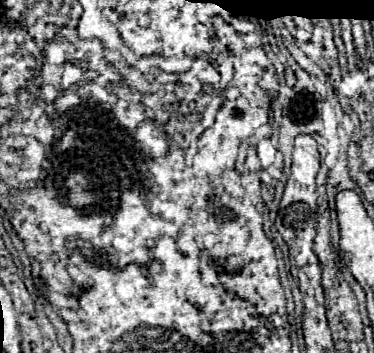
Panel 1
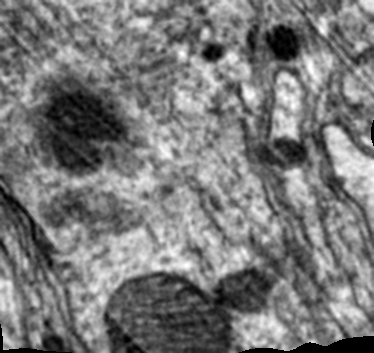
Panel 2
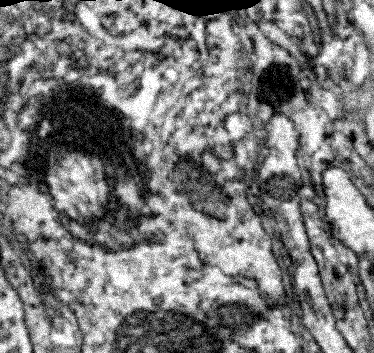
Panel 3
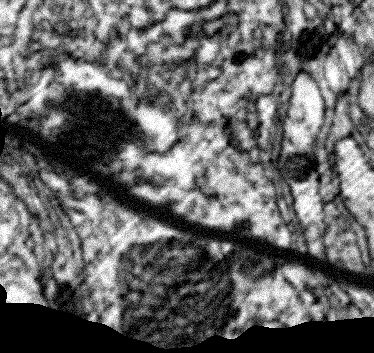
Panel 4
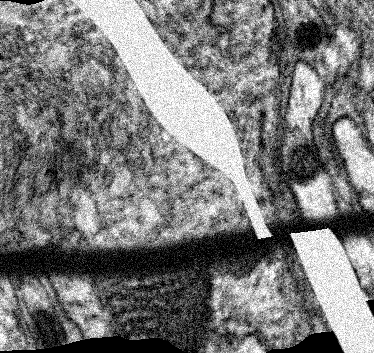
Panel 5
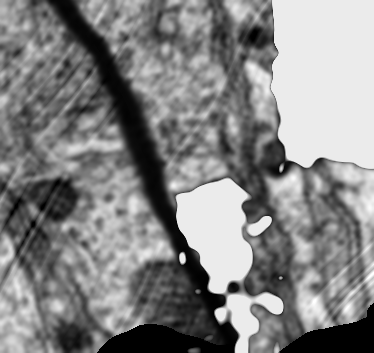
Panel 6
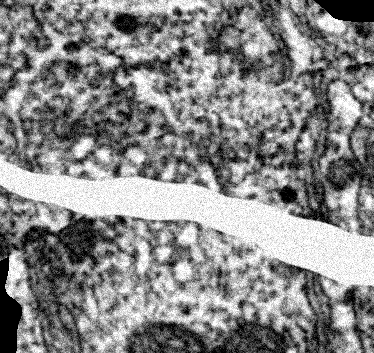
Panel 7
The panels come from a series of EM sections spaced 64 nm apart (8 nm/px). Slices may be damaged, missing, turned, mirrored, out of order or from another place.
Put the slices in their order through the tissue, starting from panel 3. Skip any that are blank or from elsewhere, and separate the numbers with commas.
3, 1, 2, 4, 5, 6, 7

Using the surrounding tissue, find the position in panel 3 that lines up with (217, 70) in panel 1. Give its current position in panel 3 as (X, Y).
(190, 48)

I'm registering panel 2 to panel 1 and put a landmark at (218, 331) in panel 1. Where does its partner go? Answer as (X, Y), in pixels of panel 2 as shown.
(221, 277)

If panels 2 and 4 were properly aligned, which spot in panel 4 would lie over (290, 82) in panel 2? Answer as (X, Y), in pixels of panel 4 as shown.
(306, 90)

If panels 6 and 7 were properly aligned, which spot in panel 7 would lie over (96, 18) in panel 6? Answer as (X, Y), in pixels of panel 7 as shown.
(156, 9)

